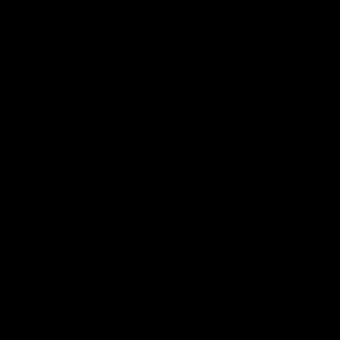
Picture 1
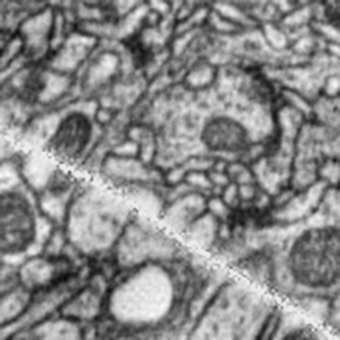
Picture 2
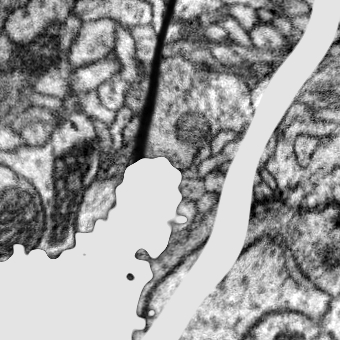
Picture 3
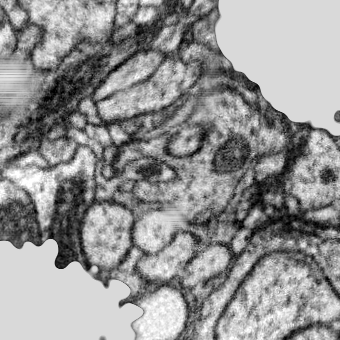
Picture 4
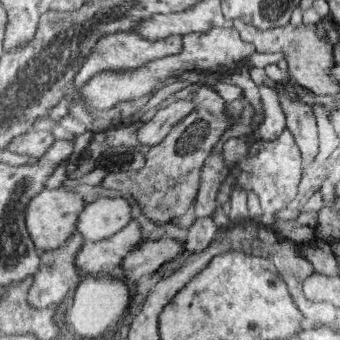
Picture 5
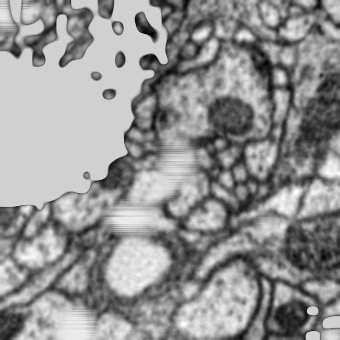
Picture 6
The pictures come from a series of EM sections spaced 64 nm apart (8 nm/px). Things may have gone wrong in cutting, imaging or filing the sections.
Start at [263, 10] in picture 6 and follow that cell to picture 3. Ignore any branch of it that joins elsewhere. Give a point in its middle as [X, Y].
[265, 36]

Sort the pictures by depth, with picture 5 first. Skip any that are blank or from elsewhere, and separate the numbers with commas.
5, 4, 3, 2, 6

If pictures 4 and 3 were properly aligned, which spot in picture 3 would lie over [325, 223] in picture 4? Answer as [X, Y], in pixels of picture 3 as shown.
[303, 206]

